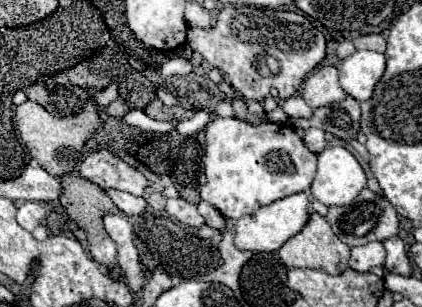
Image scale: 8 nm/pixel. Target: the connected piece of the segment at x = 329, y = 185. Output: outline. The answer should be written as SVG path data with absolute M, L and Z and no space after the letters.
M342 146L318 154L318 172L310 186L312 196L326 206L348 206L366 188L360 162Z

